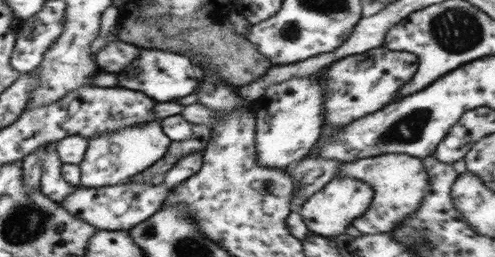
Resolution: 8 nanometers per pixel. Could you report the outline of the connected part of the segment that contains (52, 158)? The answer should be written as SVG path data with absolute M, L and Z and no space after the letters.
M49 143L45 148L39 147L34 150L40 156L43 165L43 174L40 180L40 192L51 201L60 203L67 200L75 192L75 187L69 185L61 174L62 162L54 144Z

